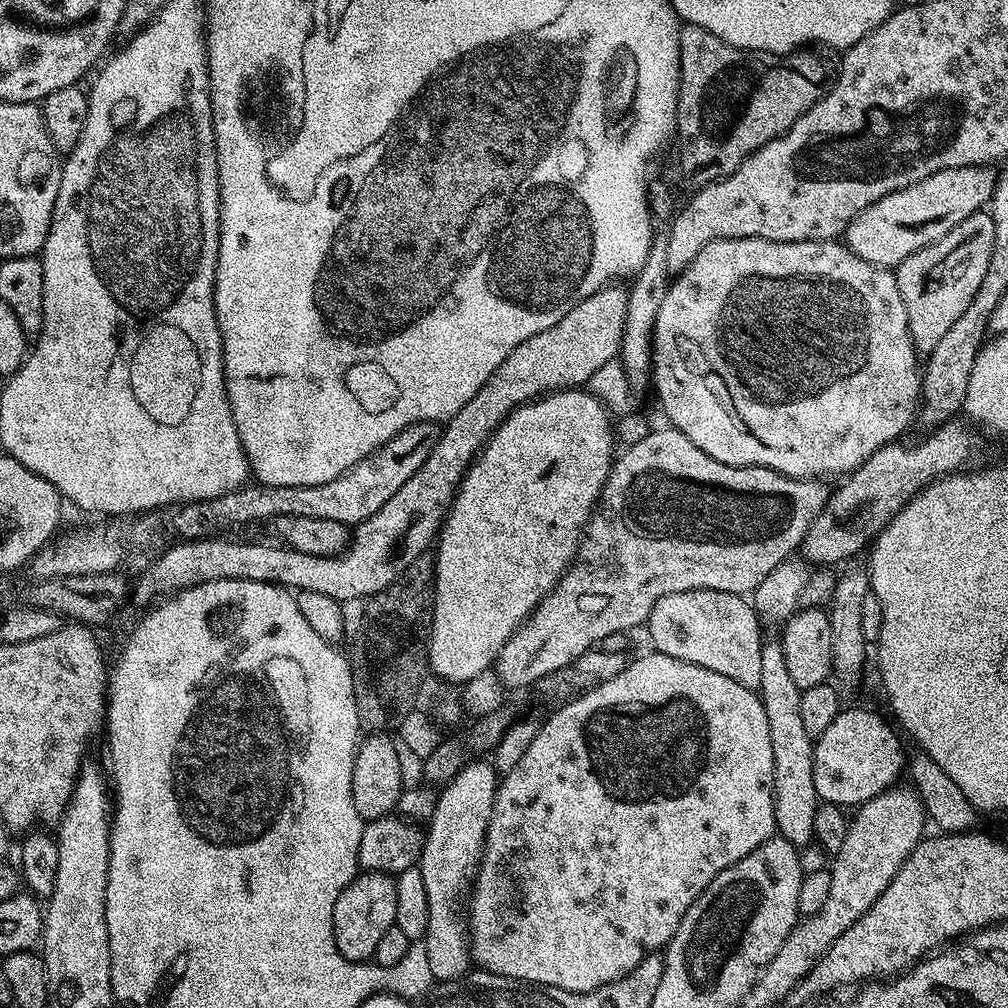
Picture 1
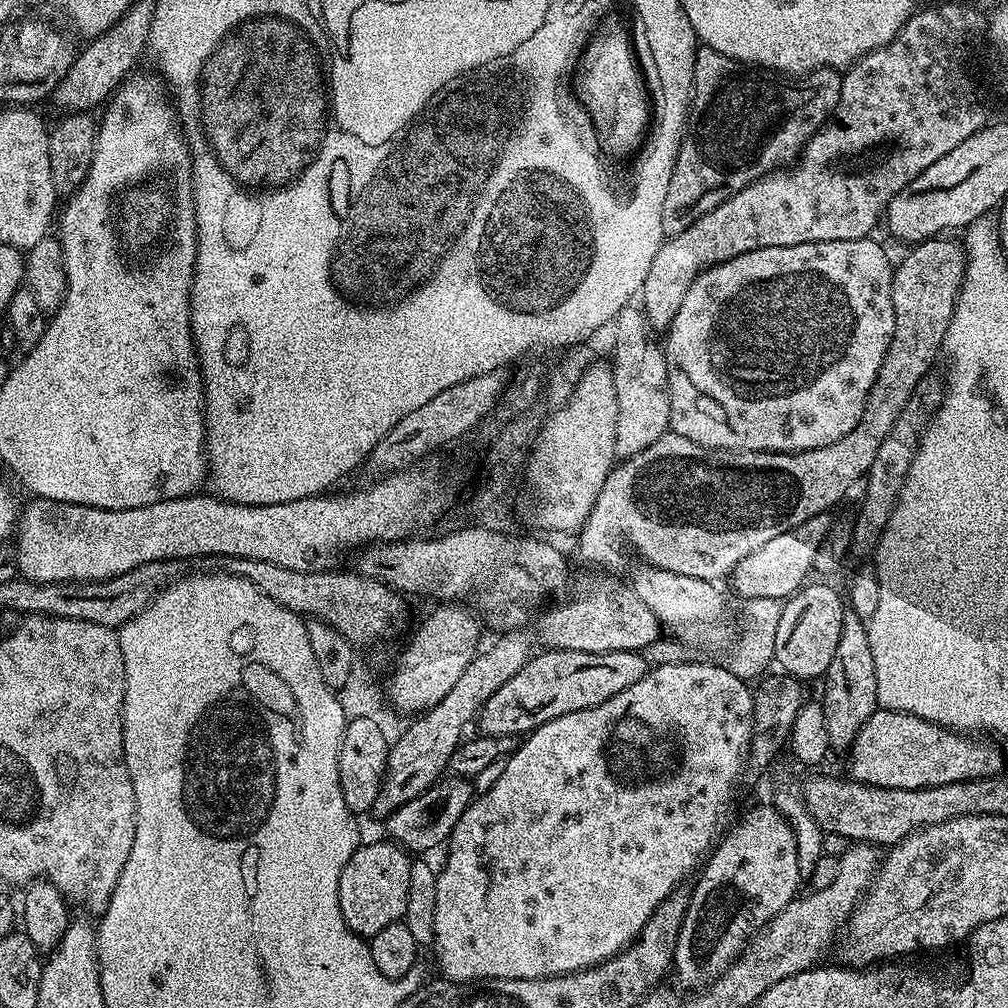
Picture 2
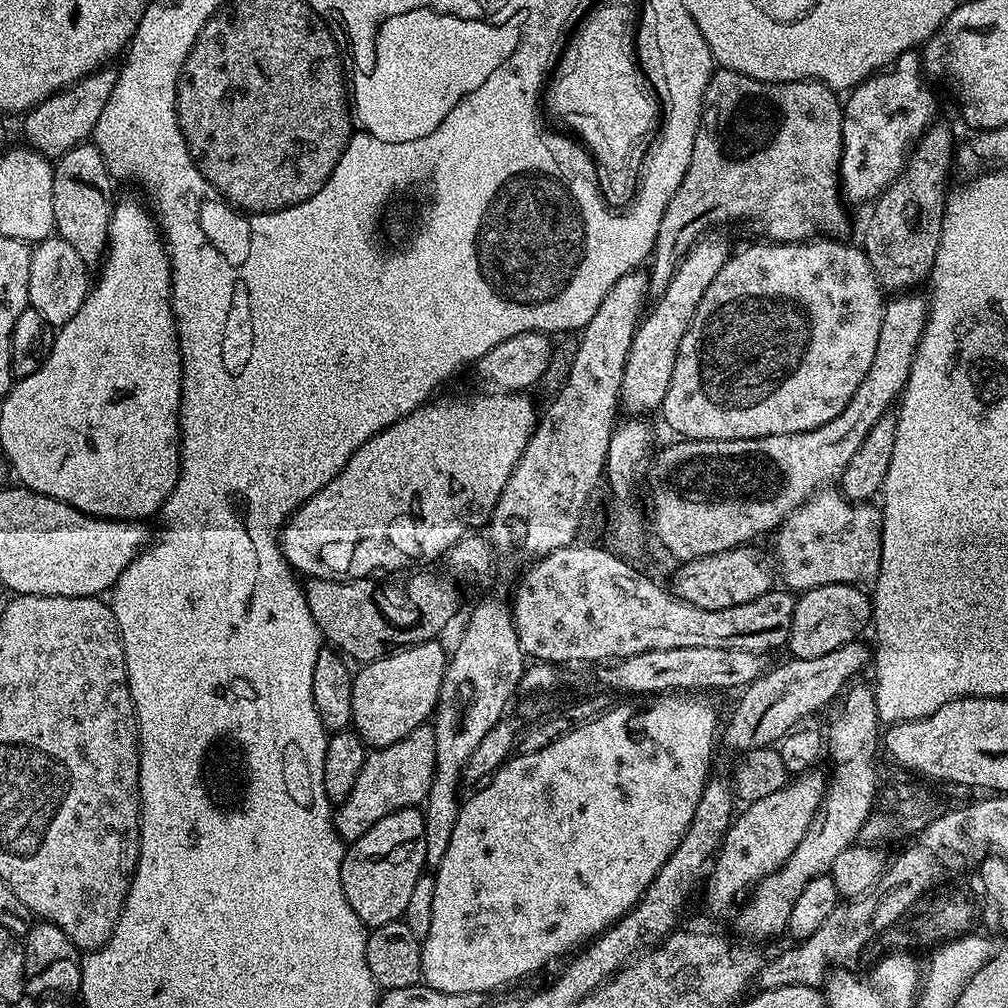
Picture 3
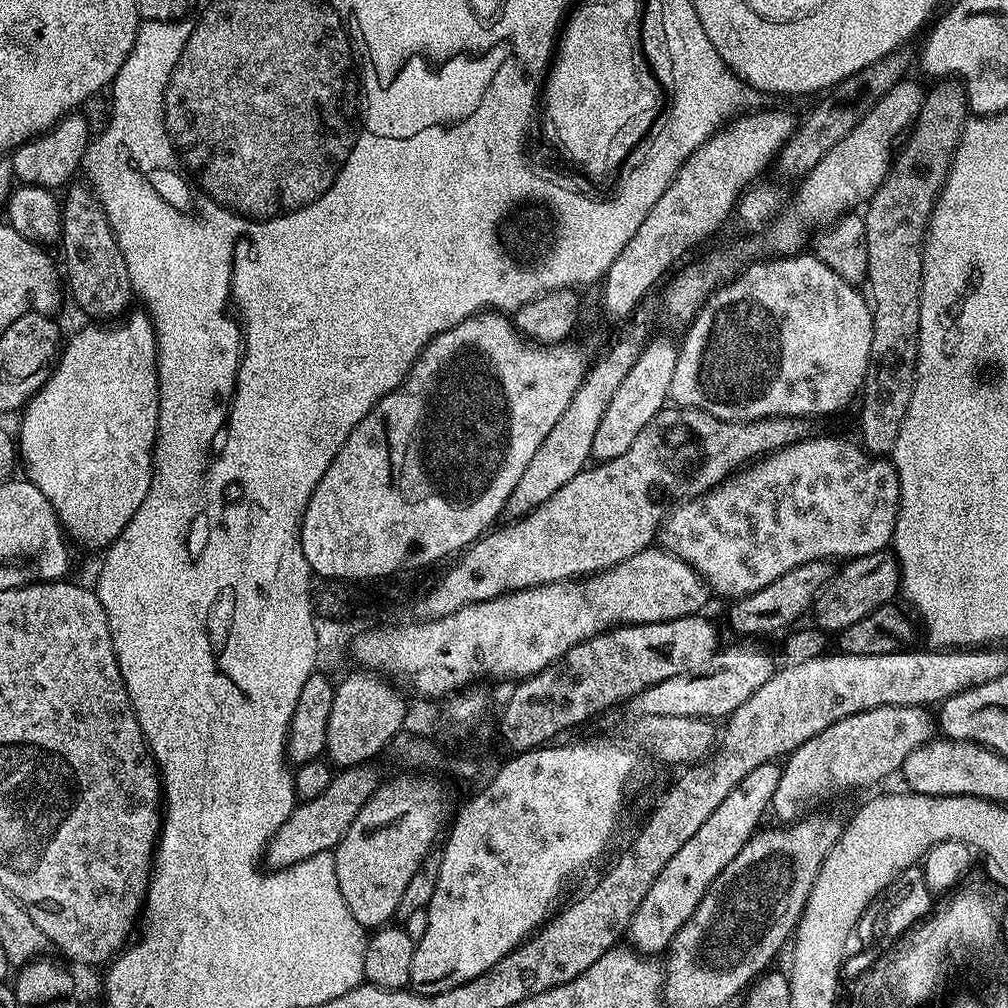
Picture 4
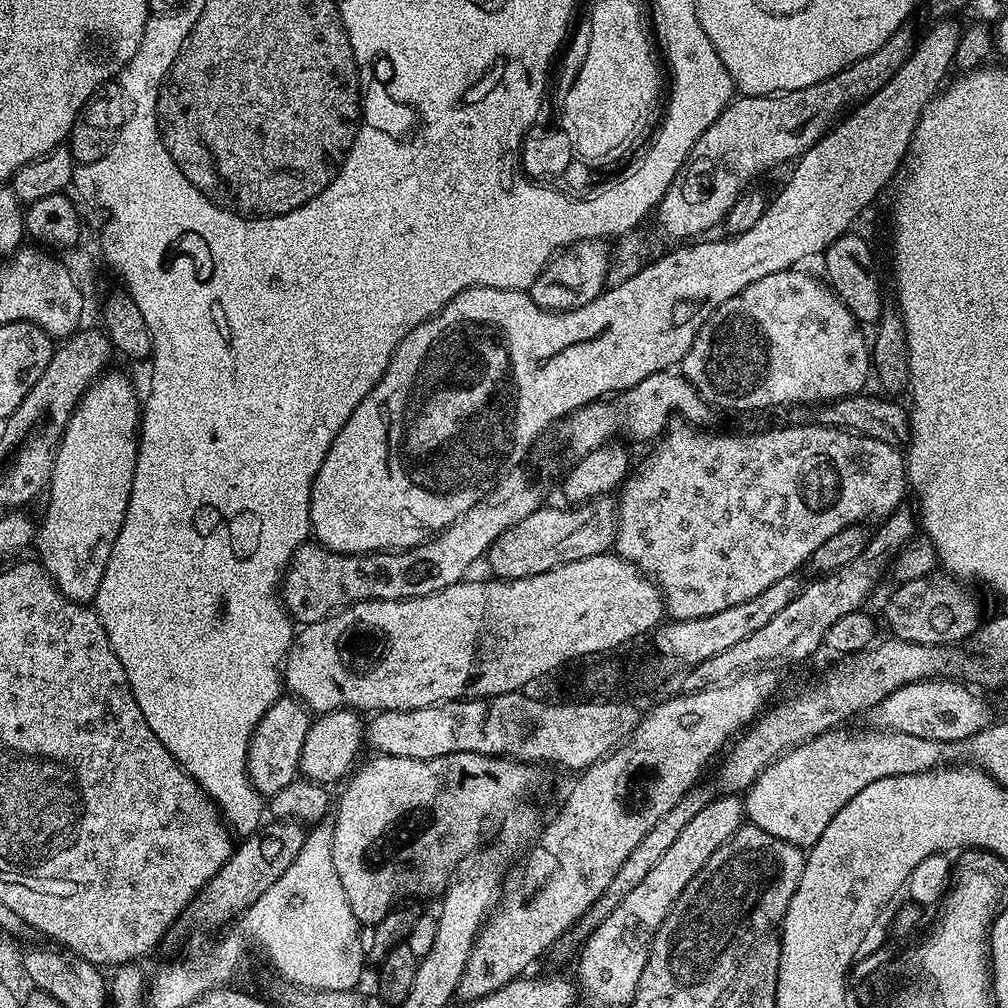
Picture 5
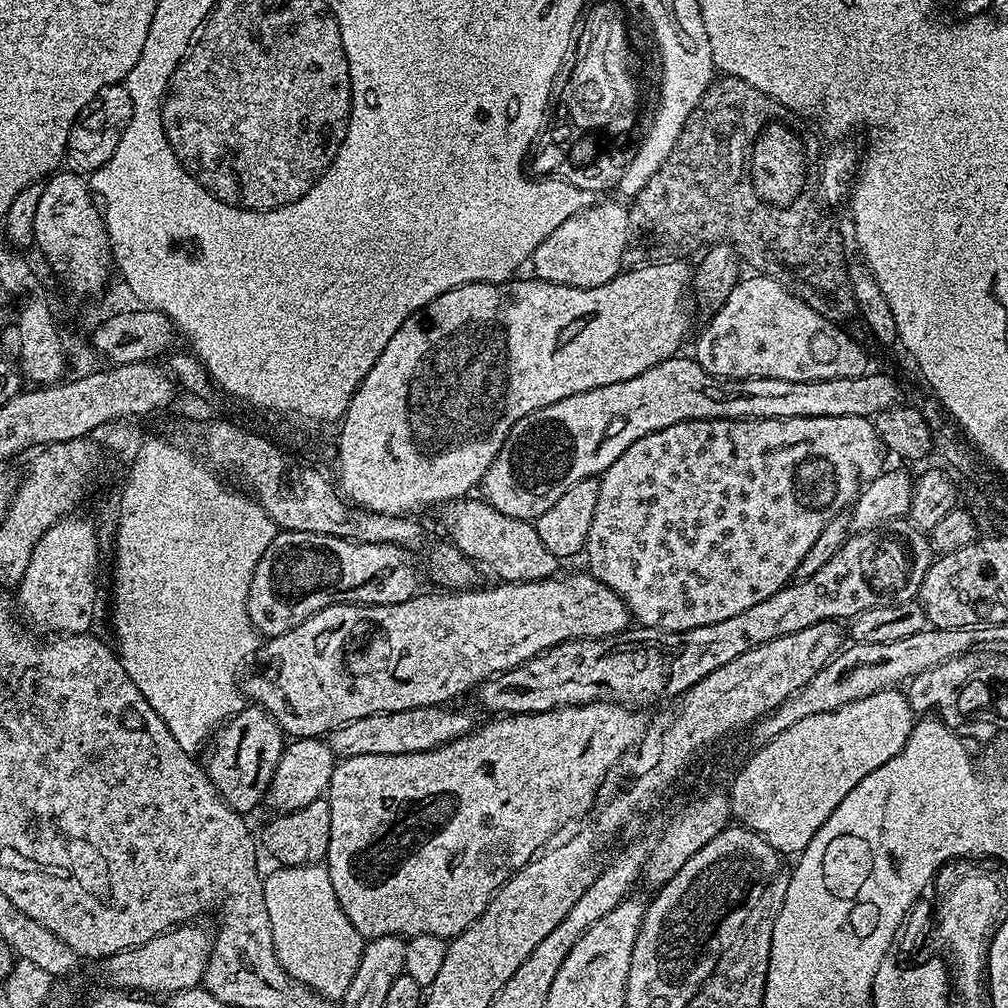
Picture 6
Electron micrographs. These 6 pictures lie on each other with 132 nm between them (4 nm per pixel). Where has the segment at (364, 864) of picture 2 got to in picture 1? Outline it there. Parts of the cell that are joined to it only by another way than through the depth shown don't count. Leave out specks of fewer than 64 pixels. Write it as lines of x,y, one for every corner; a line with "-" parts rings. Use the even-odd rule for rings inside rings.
361,871
349,882
338,894
338,902
334,902
334,942
342,954
342,958
352,960
356,964
371,961
378,950
378,942
386,930
394,927
396,922
396,911
398,910
398,894
396,893
395,879
386,872

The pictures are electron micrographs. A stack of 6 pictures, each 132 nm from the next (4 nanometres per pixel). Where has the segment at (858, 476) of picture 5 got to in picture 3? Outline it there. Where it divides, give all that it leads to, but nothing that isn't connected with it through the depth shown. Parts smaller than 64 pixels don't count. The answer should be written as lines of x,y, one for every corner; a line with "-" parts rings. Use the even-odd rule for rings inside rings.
835,487
821,488
805,504
798,506
798,510
791,512
774,533
775,567
778,569
779,579
781,576
789,584
785,585
792,590
807,590
827,584
871,585
880,572
880,513
881,509
875,503
853,502

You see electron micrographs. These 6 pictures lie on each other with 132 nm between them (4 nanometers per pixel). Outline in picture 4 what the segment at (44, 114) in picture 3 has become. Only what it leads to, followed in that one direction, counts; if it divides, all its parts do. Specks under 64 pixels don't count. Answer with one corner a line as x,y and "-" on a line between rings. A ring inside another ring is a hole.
79,111
68,113
53,128
49,128
41,136
28,140
11,153
12,174
21,185
33,184
39,188
60,190
60,187
63,189
69,183
67,180
76,171
78,173
81,171
84,156
88,152
88,145
93,136
88,129
87,118
80,115

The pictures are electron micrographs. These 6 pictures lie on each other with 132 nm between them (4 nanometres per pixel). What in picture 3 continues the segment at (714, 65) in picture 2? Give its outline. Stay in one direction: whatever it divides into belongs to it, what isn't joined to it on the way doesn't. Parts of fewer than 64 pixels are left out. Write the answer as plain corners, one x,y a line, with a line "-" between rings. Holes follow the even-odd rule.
717,67
712,73
710,82
706,86
704,105
700,111
700,125
698,134
694,138
694,154
690,154
690,166
686,170
686,178
682,178
682,186
674,190
666,210
662,214
662,222
658,222
656,244
652,247
648,273
648,294
655,298
660,296
670,286
670,278
674,278
676,267
684,261
684,256
696,245
697,240
705,234
711,233
715,224
728,224
731,220
749,220
760,232
765,232
769,241
778,244
799,244
823,237
827,234
832,238
844,238
848,232
848,216
844,213
845,201
842,199
840,187
840,155
844,149
844,110
842,100
833,89
828,88
818,80
791,80
790,82
766,82
758,78
750,78
746,74
738,74
729,68

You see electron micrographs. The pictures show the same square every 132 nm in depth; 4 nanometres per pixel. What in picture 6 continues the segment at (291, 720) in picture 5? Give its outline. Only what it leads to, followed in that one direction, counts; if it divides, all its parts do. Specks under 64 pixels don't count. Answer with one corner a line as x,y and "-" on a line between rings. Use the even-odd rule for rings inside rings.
245,706
237,716
231,716
225,720
214,733
216,740
216,749
208,756
206,760
206,771
208,778
215,788
224,797
225,802
230,805
235,812
249,814
255,810
265,799
268,783
272,780
274,770
282,758
286,747
285,733
280,731
276,724
276,719
272,717
267,710
259,706

